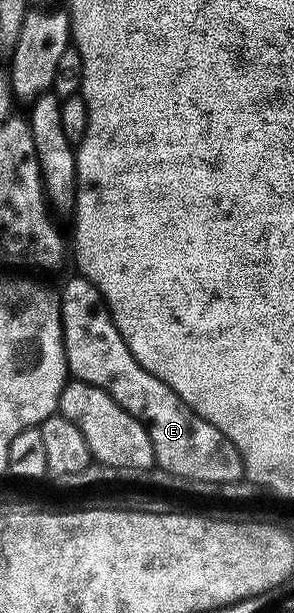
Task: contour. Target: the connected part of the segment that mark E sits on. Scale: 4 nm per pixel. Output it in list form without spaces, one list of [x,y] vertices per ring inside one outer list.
[[[74,276],[65,287],[60,287],[59,297],[61,299],[61,335],[65,337],[65,365],[68,373],[76,381],[86,382],[95,388],[106,390],[115,400],[115,404],[131,412],[131,416],[135,416],[135,420],[143,424],[151,440],[154,463],[170,476],[185,479],[186,483],[210,481],[212,484],[226,484],[228,481],[242,481],[245,465],[241,463],[235,444],[231,444],[231,440],[227,440],[227,436],[223,436],[223,432],[219,432],[215,424],[207,424],[207,420],[203,420],[187,404],[183,404],[183,400],[179,400],[179,396],[175,396],[175,392],[171,392],[171,388],[167,388],[163,380],[151,376],[147,368],[137,363],[135,356],[131,356],[123,336],[119,336],[119,328],[115,328],[109,309],[105,307],[101,293],[95,289],[93,283],[80,276]]]

